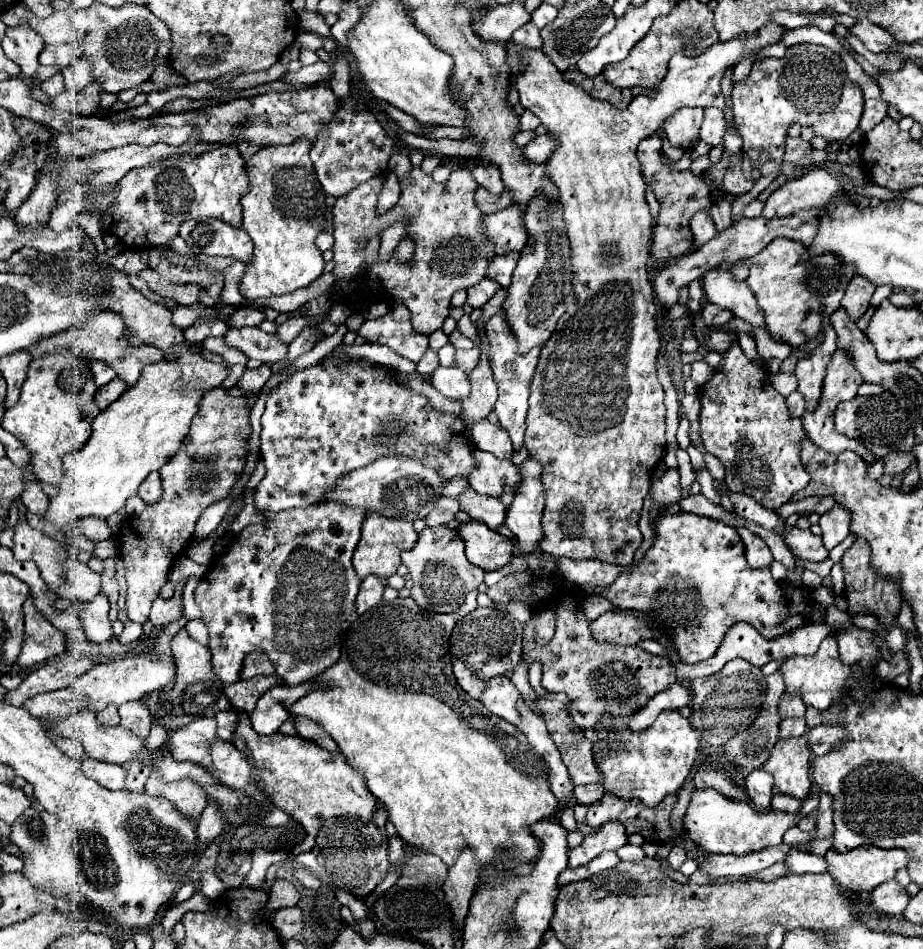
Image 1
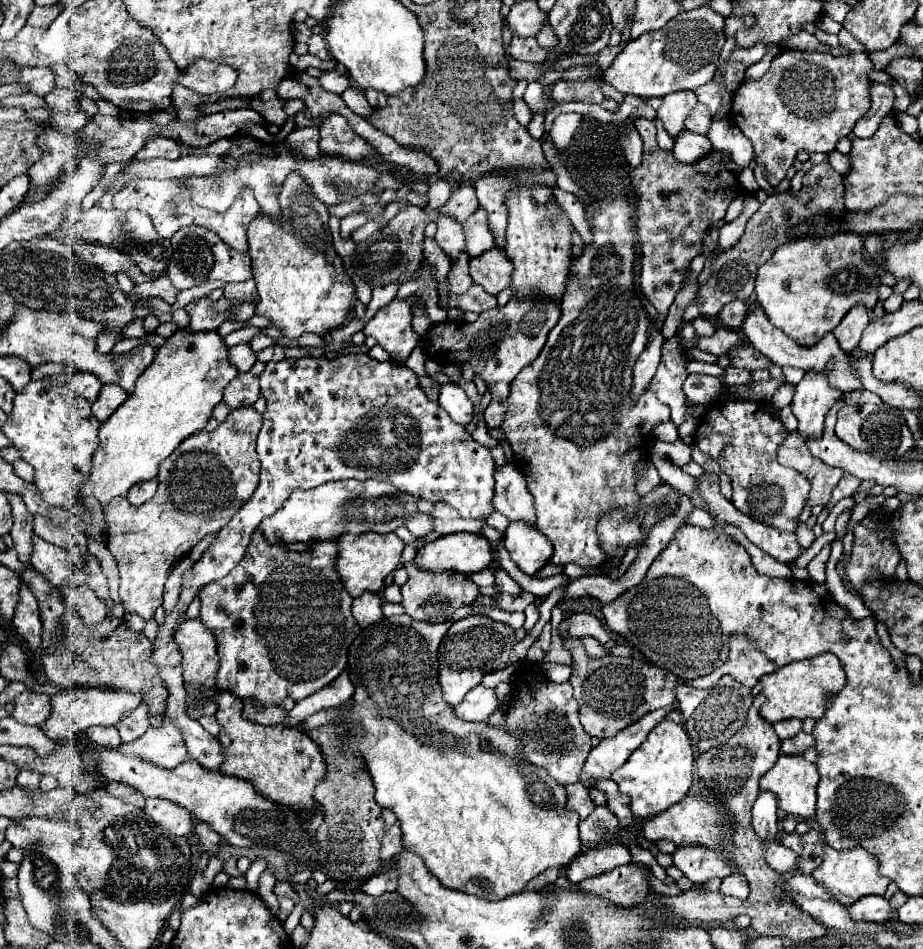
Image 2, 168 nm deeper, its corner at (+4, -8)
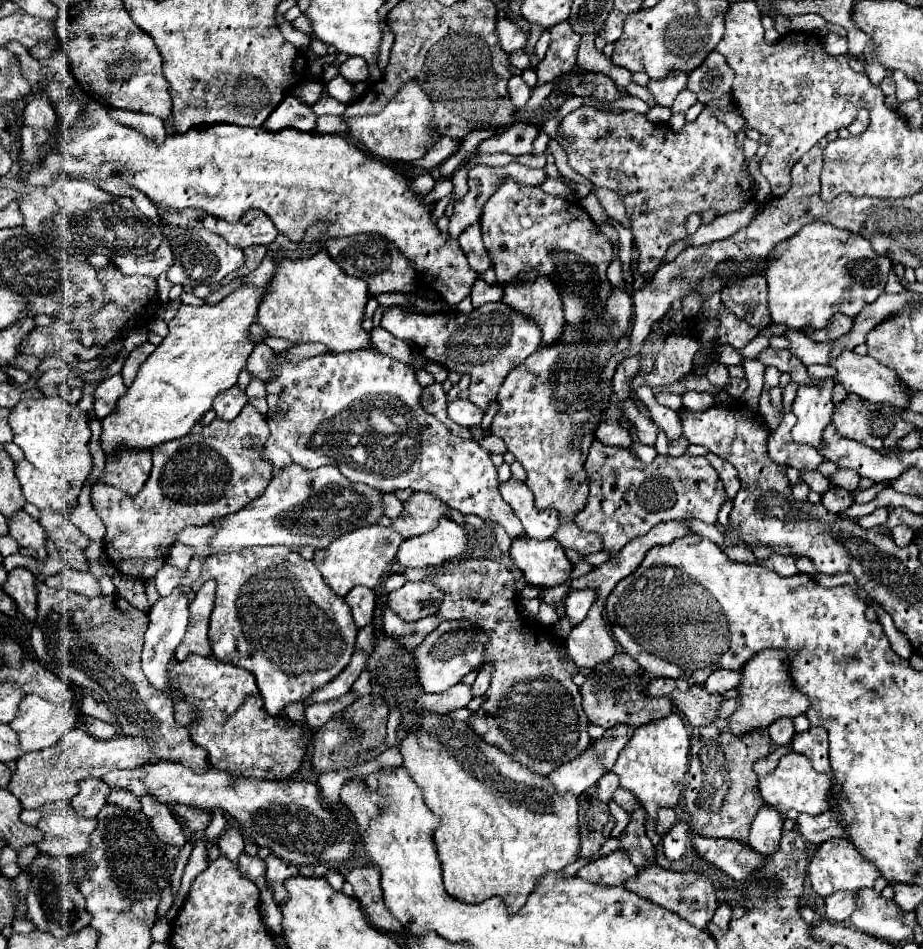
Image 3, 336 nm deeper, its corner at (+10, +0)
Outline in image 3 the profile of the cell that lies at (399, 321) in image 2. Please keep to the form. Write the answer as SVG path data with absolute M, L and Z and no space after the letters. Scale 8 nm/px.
M504 302L484 304L470 314L436 312L436 314L404 314L402 308L392 308L384 314L380 326L400 340L414 340L420 352L430 362L438 362L448 370L470 376L470 402L486 410L490 400L498 396L506 374L522 364L540 348L538 326L522 314L510 310Z

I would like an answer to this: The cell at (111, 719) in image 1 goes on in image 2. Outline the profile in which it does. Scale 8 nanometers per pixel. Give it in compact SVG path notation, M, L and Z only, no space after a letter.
M92 726L86 730L88 738L98 746L120 746L120 736L114 726Z

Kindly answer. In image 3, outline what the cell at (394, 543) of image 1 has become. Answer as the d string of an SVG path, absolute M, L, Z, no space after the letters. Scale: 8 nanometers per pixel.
M380 524L358 528L350 534L338 536L328 548L318 550L314 554L314 566L320 570L322 578L338 596L346 596L346 592L350 592L354 586L376 588L386 576L392 560L396 558L400 542L400 534L396 534L392 528L384 528Z

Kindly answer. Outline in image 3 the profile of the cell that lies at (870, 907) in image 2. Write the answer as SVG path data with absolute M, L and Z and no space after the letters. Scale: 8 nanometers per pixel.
M838 892L826 898L826 916L834 922L844 922L856 908L856 892Z

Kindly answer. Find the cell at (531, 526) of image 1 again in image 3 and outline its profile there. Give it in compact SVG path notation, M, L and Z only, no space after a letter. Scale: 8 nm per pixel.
M518 538L512 542L510 556L522 570L526 582L542 590L568 582L574 570L572 562L566 558L556 540Z

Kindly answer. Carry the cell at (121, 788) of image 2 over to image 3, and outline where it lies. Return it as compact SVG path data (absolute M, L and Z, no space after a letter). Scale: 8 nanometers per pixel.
M112 790L108 802L114 806L122 806L124 810L138 810L140 812L140 798L130 794L128 790Z

